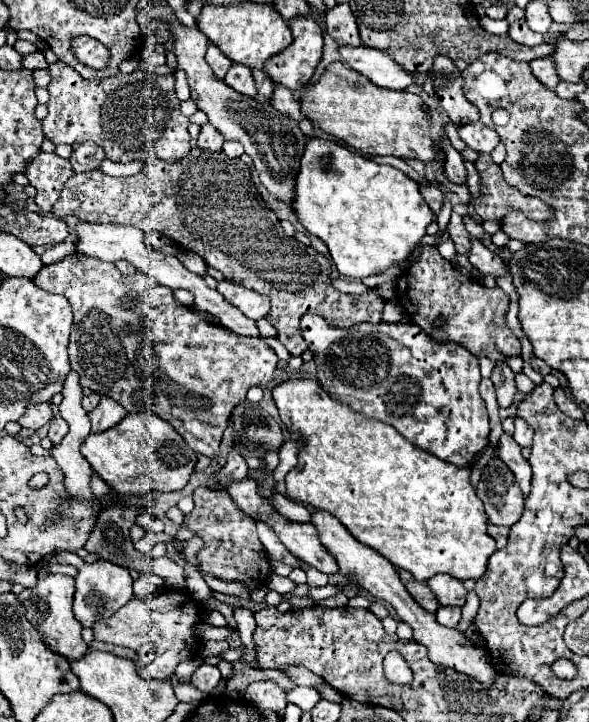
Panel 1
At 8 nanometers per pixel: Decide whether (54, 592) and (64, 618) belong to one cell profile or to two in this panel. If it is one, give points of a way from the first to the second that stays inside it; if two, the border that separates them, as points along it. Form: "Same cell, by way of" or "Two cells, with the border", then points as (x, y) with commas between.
Same cell, by way of (55, 605)

